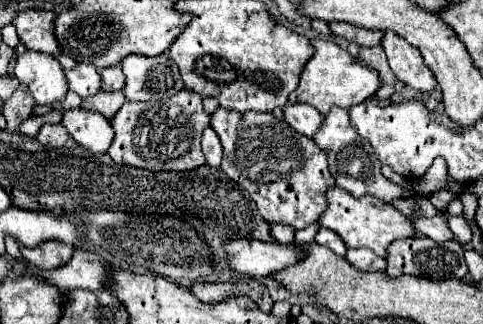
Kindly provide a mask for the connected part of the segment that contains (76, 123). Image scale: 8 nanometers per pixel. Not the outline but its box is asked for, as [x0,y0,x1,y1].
[62,110,114,152]

